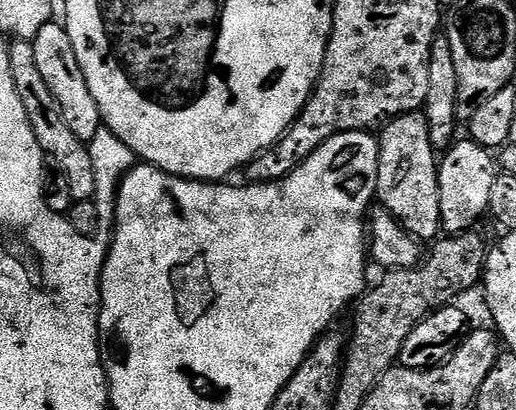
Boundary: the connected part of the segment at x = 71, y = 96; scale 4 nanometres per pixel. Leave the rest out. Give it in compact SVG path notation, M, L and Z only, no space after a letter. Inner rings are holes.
M53 20L42 24L38 36L31 40L34 48L34 60L38 63L38 72L46 88L50 88L50 96L58 104L58 112L62 112L62 120L66 120L66 128L78 136L86 144L94 139L102 126L98 100L90 96L90 84L86 84L86 76L82 76L82 64L78 64L78 56L74 52L74 44L70 44L70 32L63 21Z

